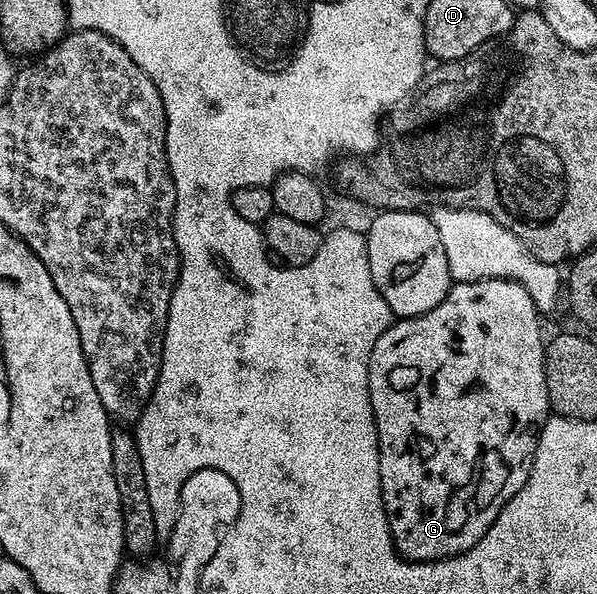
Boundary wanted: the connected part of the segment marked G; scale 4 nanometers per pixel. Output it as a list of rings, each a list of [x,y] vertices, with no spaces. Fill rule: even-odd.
[[[506,277],[503,279],[483,279],[482,281],[458,281],[450,288],[449,294],[443,299],[443,303],[439,303],[439,307],[435,307],[418,317],[406,317],[404,319],[394,320],[393,324],[383,331],[383,335],[377,337],[375,351],[369,353],[369,394],[371,395],[371,407],[375,415],[377,438],[379,439],[381,494],[383,495],[383,507],[387,515],[389,530],[393,533],[393,548],[406,561],[441,561],[445,557],[457,557],[460,553],[465,553],[471,547],[475,547],[475,543],[479,543],[479,539],[483,539],[483,535],[491,527],[491,523],[495,523],[495,519],[499,515],[502,507],[517,494],[519,487],[523,487],[523,483],[527,483],[527,475],[531,471],[531,463],[535,455],[535,447],[537,446],[537,436],[541,434],[541,426],[551,416],[549,396],[547,395],[547,375],[545,374],[546,342],[543,340],[543,337],[541,341],[541,321],[543,321],[542,314],[538,313],[535,303],[531,299],[531,295],[527,295],[527,291],[518,281],[508,281]]]

